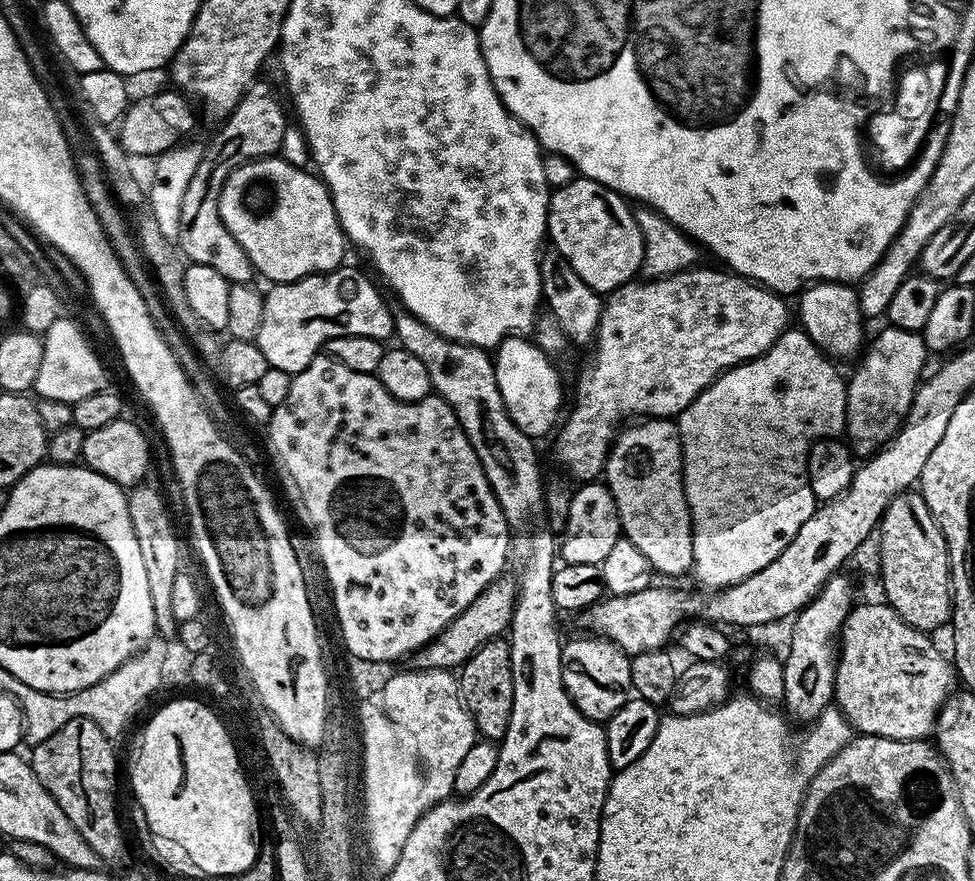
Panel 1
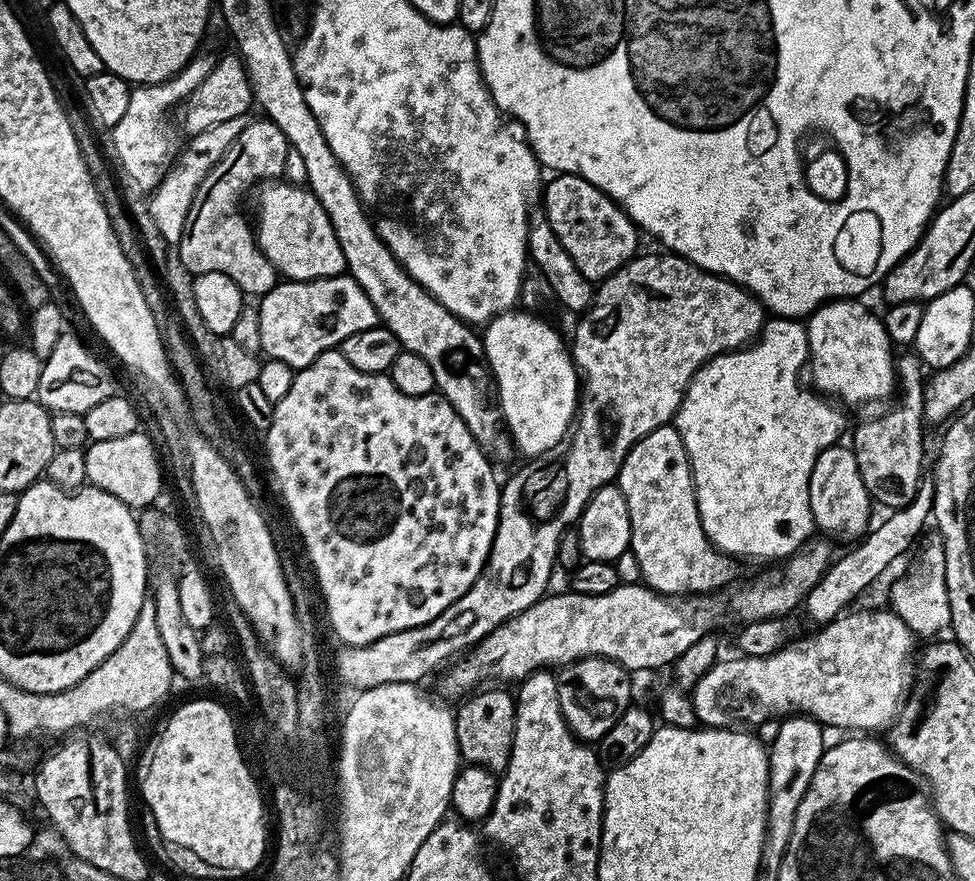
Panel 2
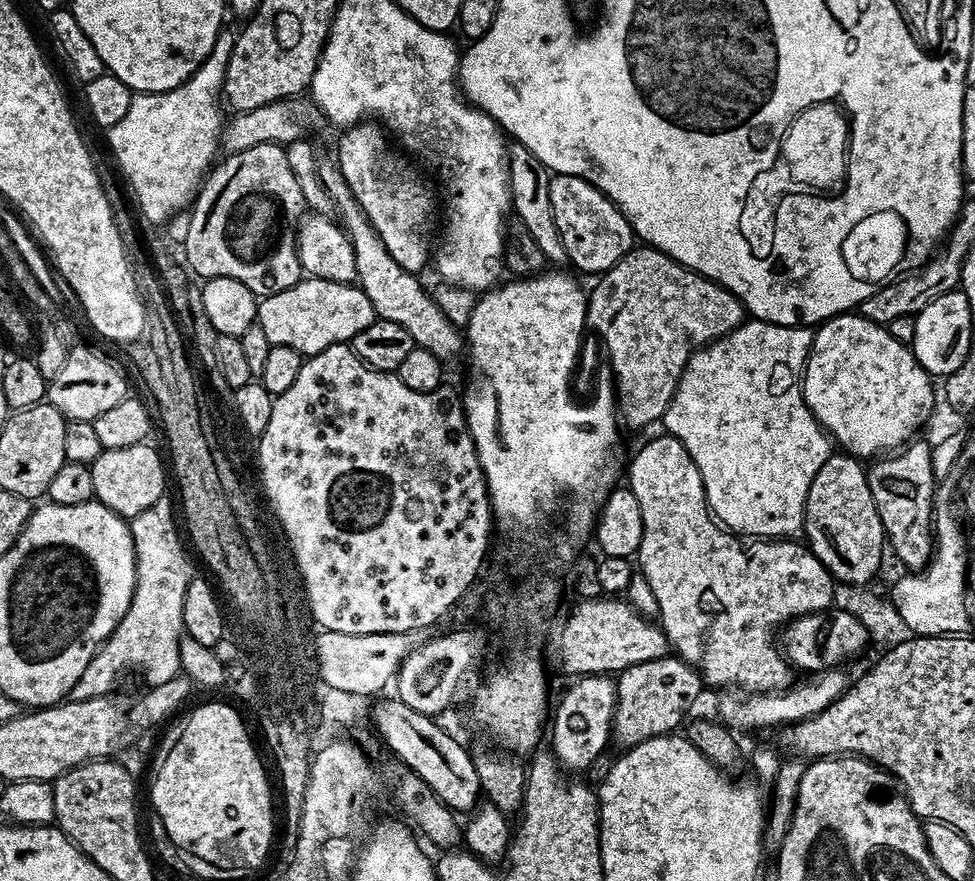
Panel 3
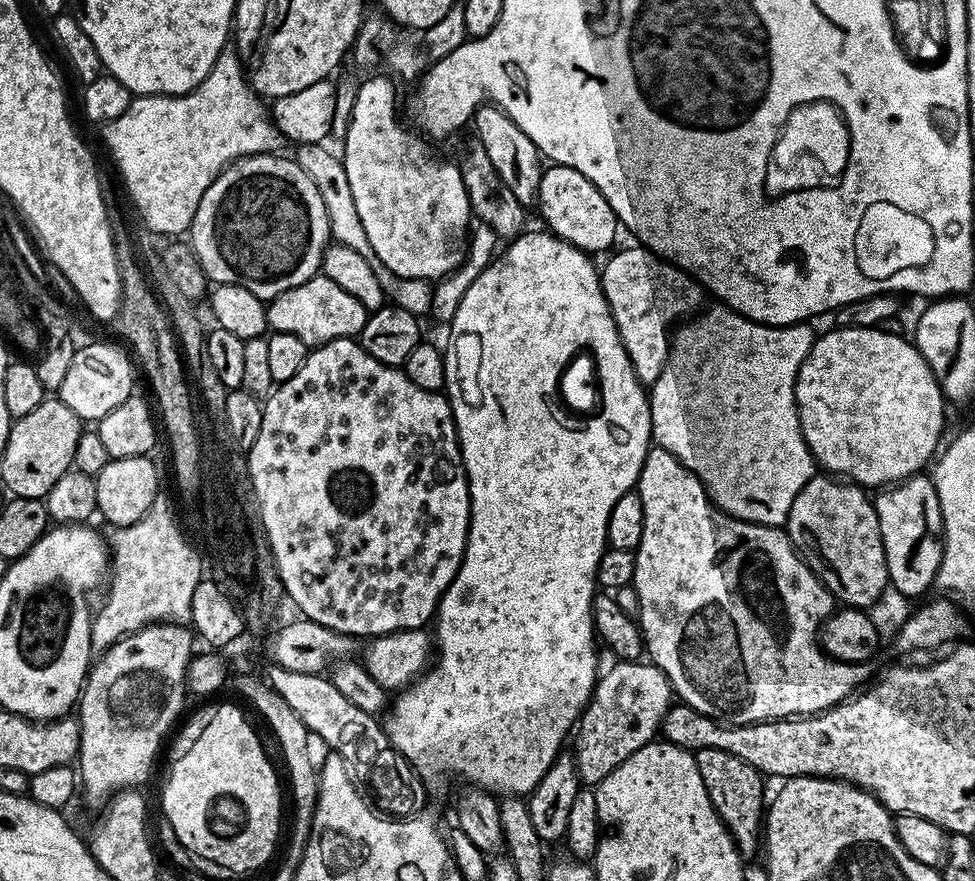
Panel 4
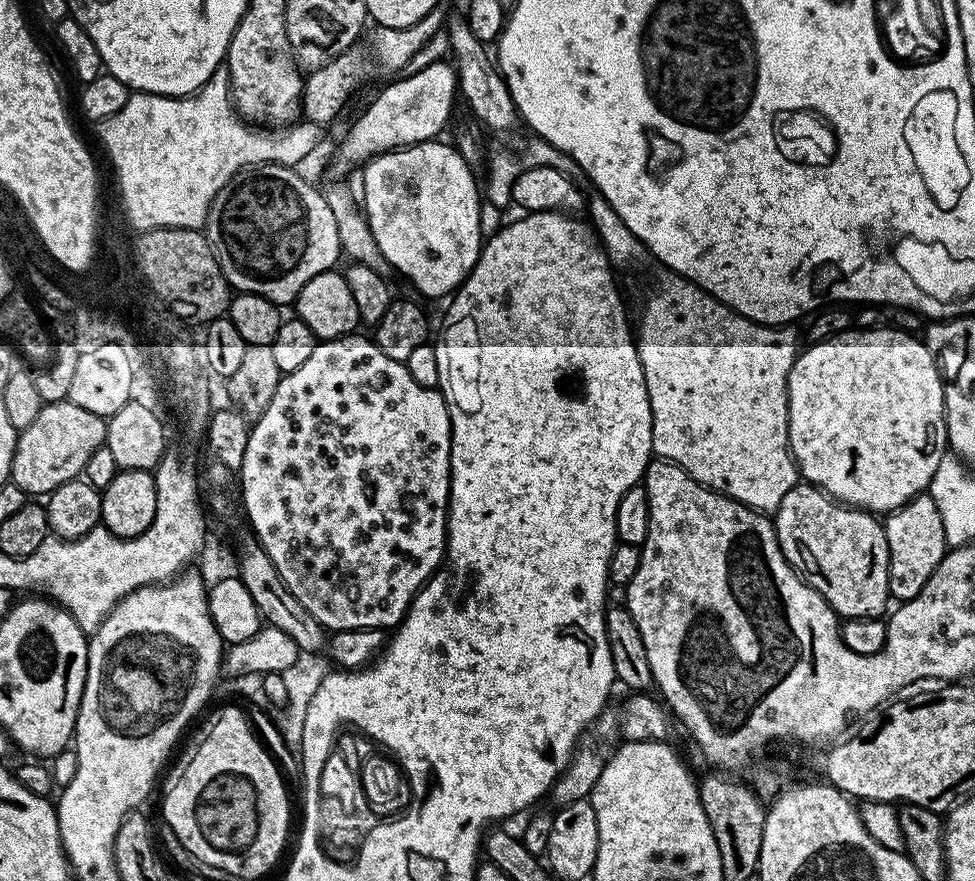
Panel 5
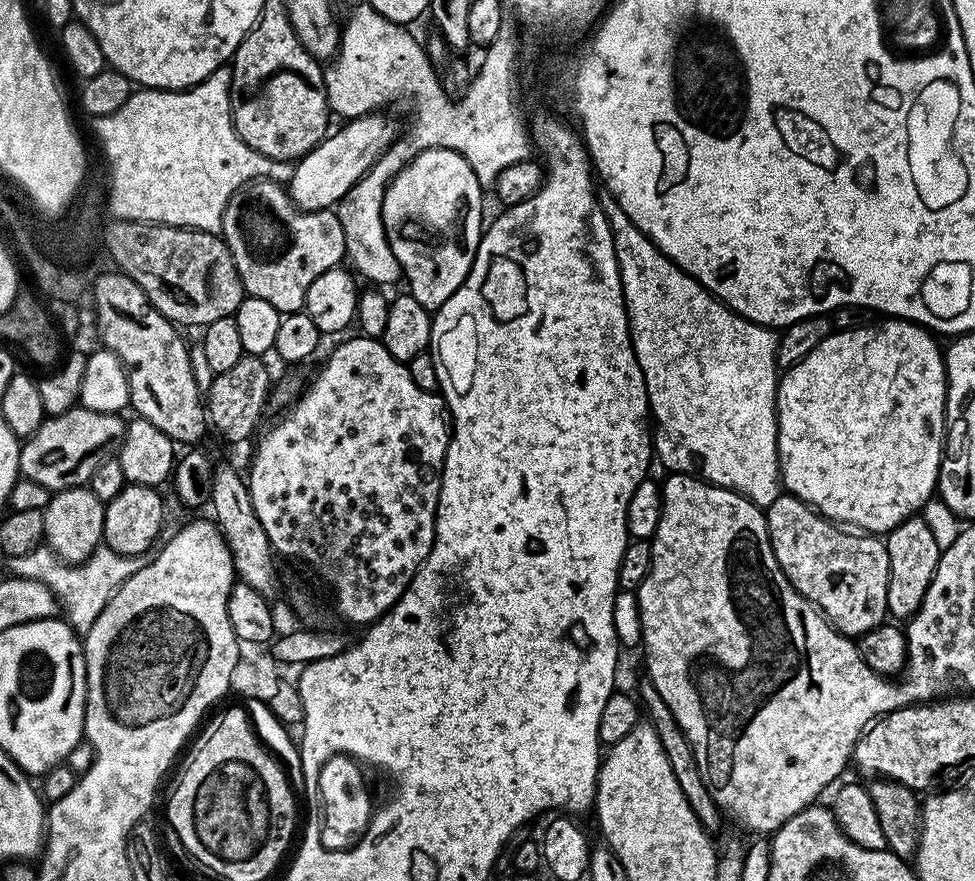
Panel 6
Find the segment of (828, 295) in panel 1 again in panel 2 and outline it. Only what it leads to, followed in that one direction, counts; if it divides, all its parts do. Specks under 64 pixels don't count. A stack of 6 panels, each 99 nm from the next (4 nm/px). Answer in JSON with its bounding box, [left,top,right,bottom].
[806,298,898,405]

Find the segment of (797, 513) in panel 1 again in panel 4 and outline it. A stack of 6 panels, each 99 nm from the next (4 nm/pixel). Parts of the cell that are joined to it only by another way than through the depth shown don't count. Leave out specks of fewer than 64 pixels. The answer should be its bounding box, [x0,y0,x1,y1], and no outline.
[650,306,818,528]

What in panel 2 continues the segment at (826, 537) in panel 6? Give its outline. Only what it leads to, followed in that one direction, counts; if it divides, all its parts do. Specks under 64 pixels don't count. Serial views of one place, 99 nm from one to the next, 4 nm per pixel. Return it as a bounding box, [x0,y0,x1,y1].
[810,444,874,542]

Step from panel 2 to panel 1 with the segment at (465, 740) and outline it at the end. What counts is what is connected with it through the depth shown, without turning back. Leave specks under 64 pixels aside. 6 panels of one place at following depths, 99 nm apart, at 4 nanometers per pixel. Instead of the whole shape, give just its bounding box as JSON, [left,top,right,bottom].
[458,639,514,742]

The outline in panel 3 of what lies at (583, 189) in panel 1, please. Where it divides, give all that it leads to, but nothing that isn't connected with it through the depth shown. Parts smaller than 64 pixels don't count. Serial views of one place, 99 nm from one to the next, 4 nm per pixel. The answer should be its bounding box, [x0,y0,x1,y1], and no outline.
[550,175,634,274]

